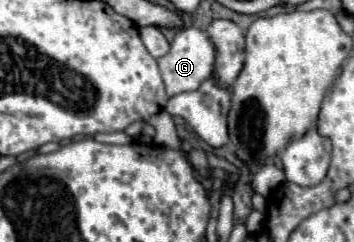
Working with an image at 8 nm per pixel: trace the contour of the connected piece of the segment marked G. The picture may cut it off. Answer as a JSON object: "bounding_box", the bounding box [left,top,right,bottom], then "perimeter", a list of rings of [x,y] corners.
{"bounding_box":[158,26,216,96],"perimeter":[[[196,26],[178,30],[170,52],[166,56],[158,58],[158,68],[160,68],[168,96],[196,90],[206,78],[210,78],[214,74],[214,64],[216,64],[216,46],[208,38],[208,34]]]}

